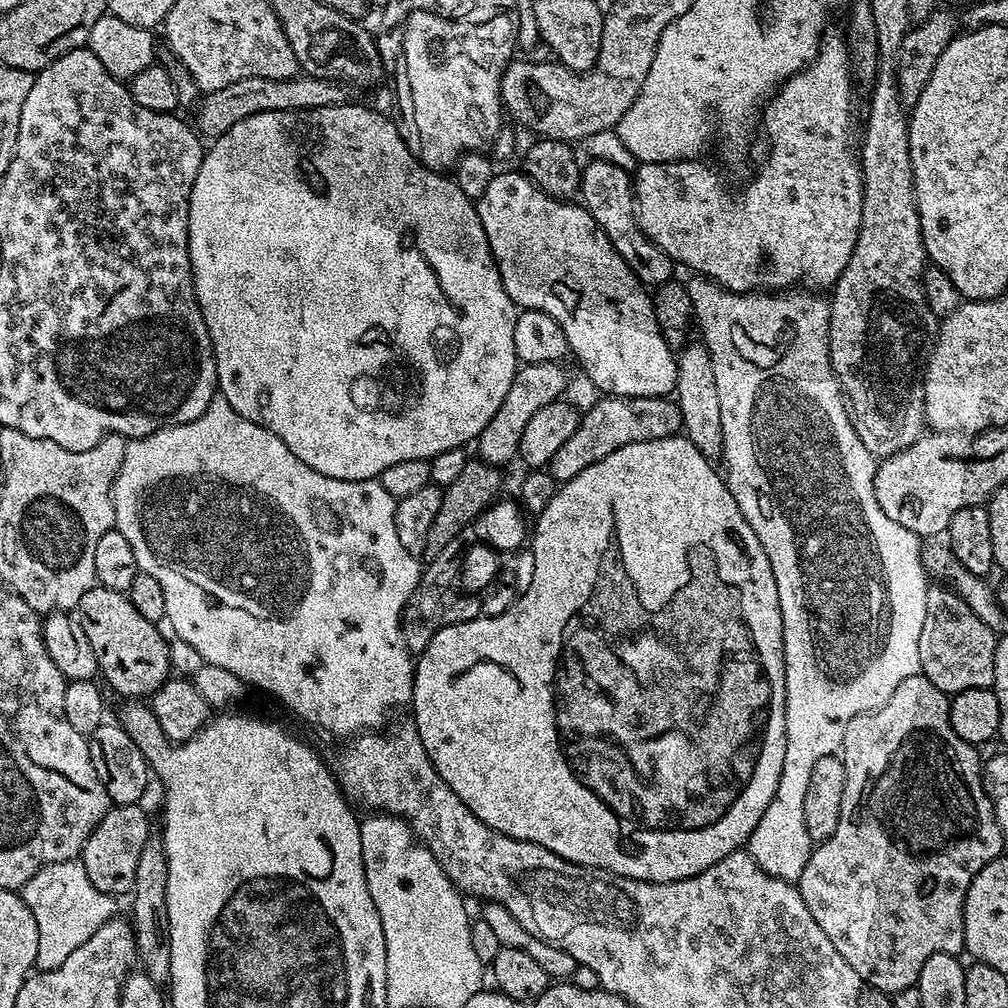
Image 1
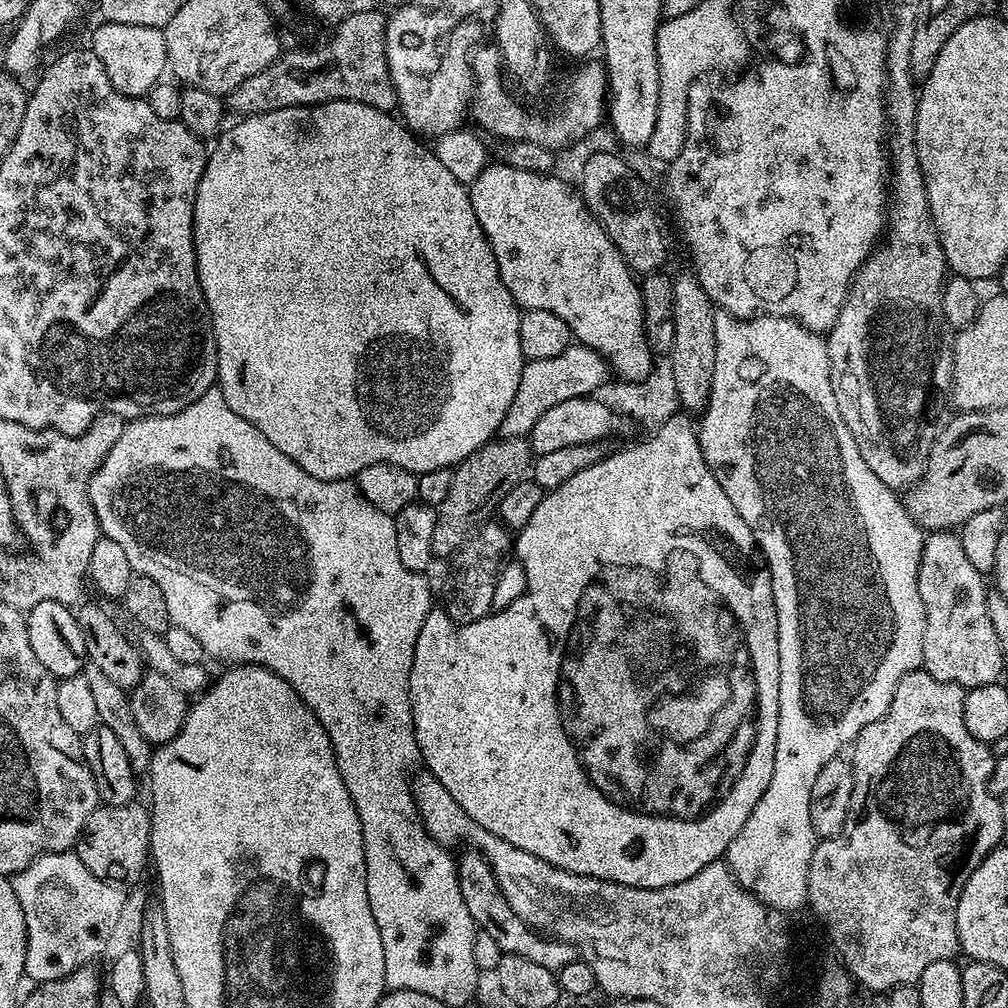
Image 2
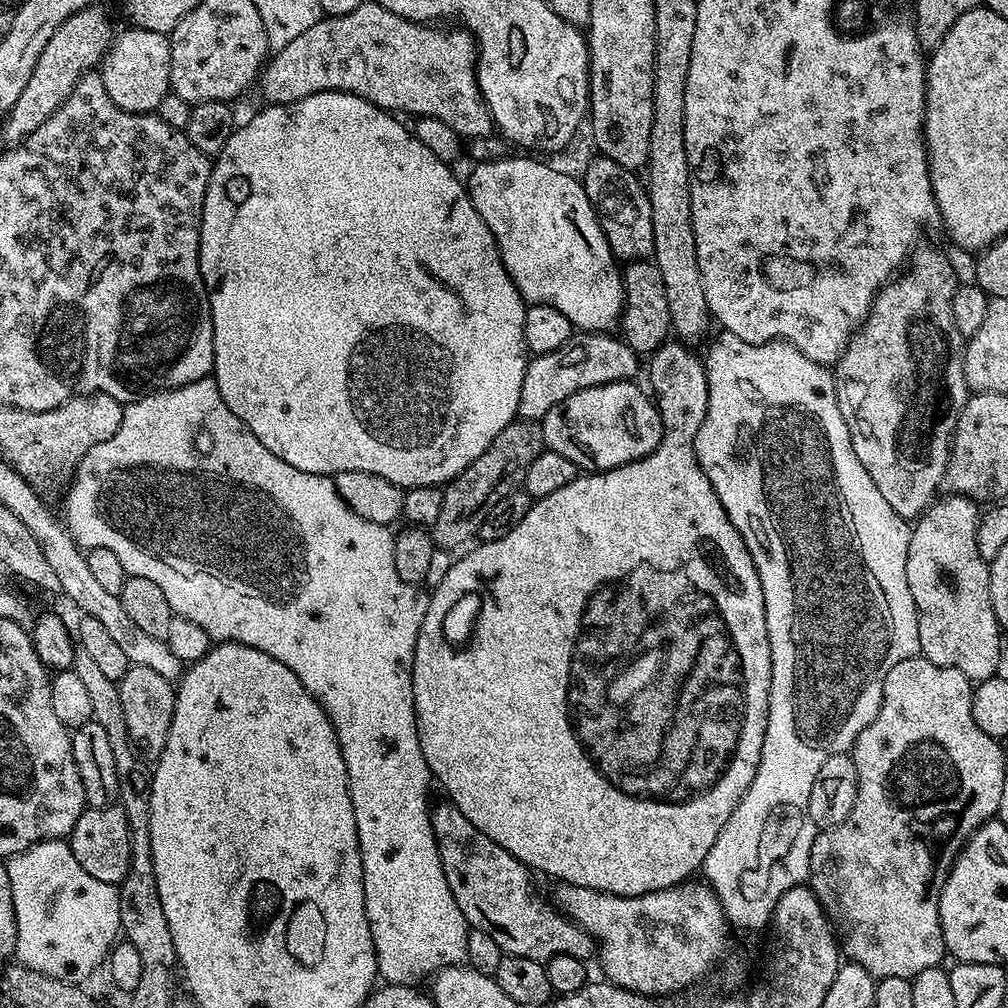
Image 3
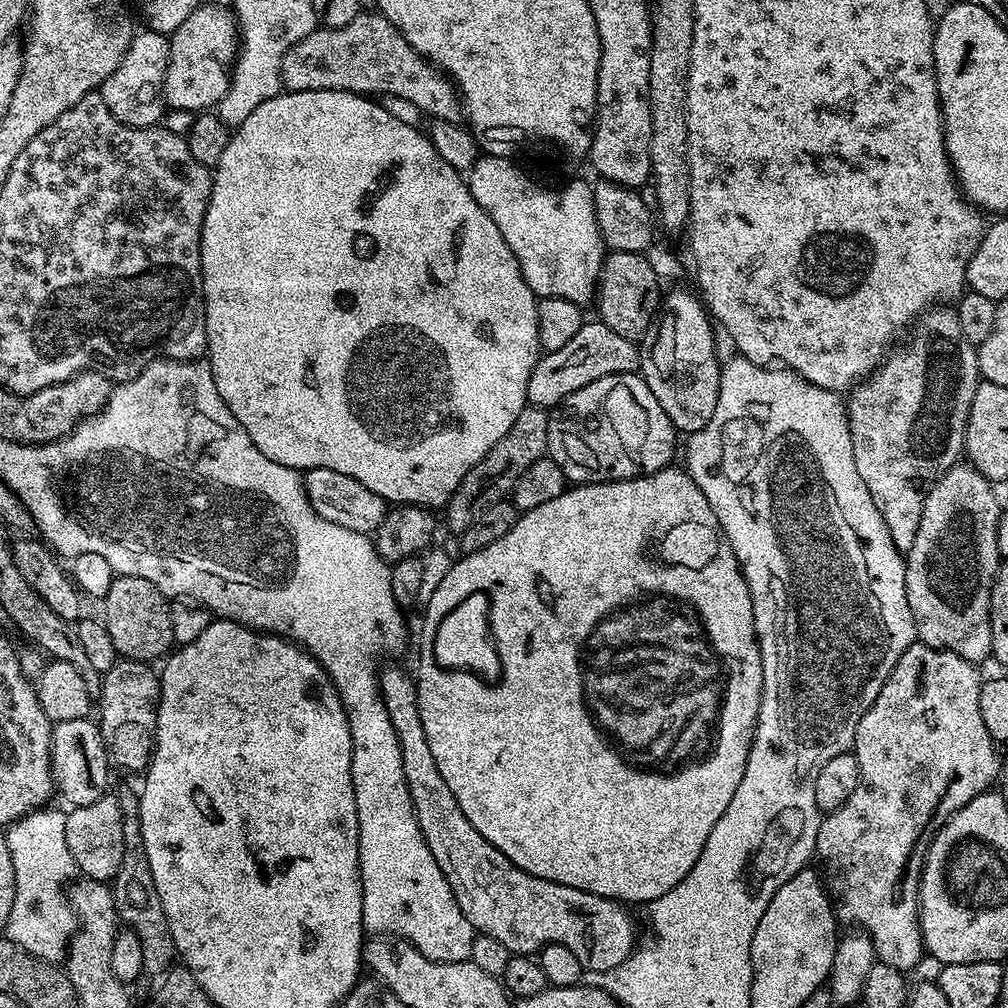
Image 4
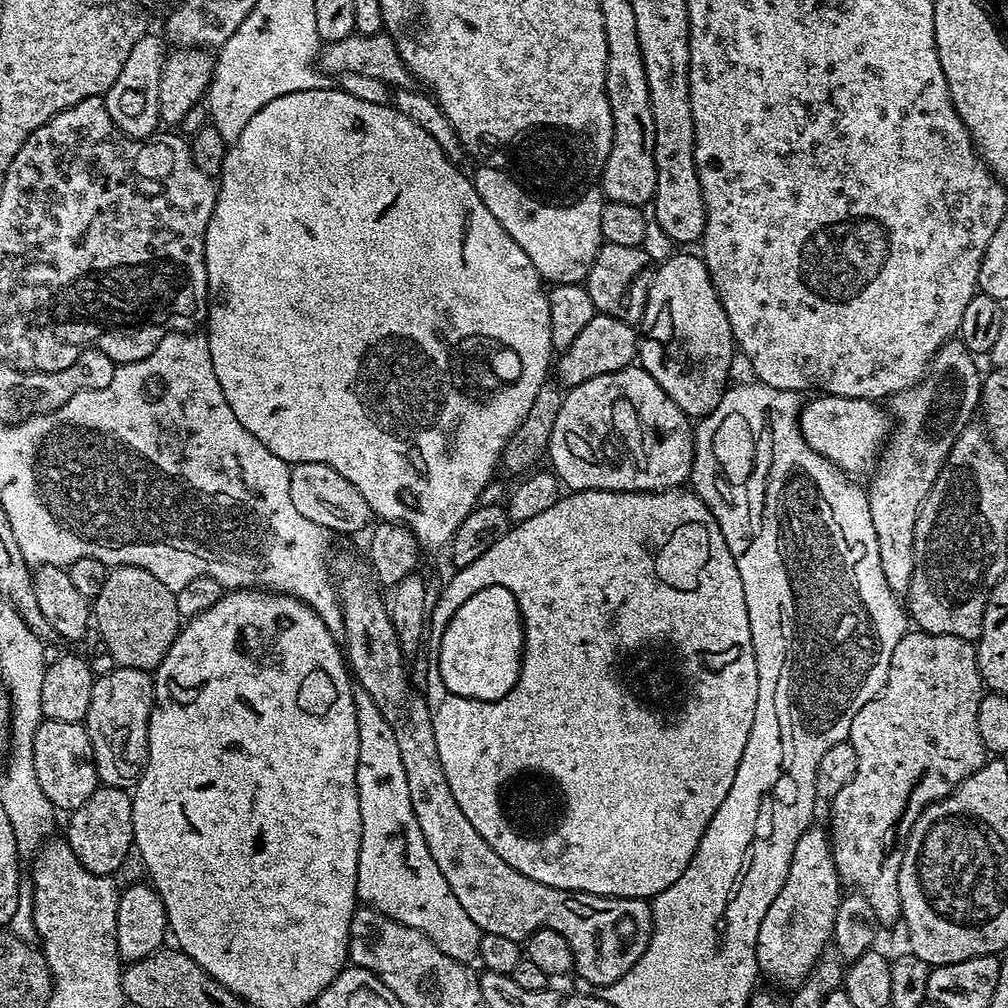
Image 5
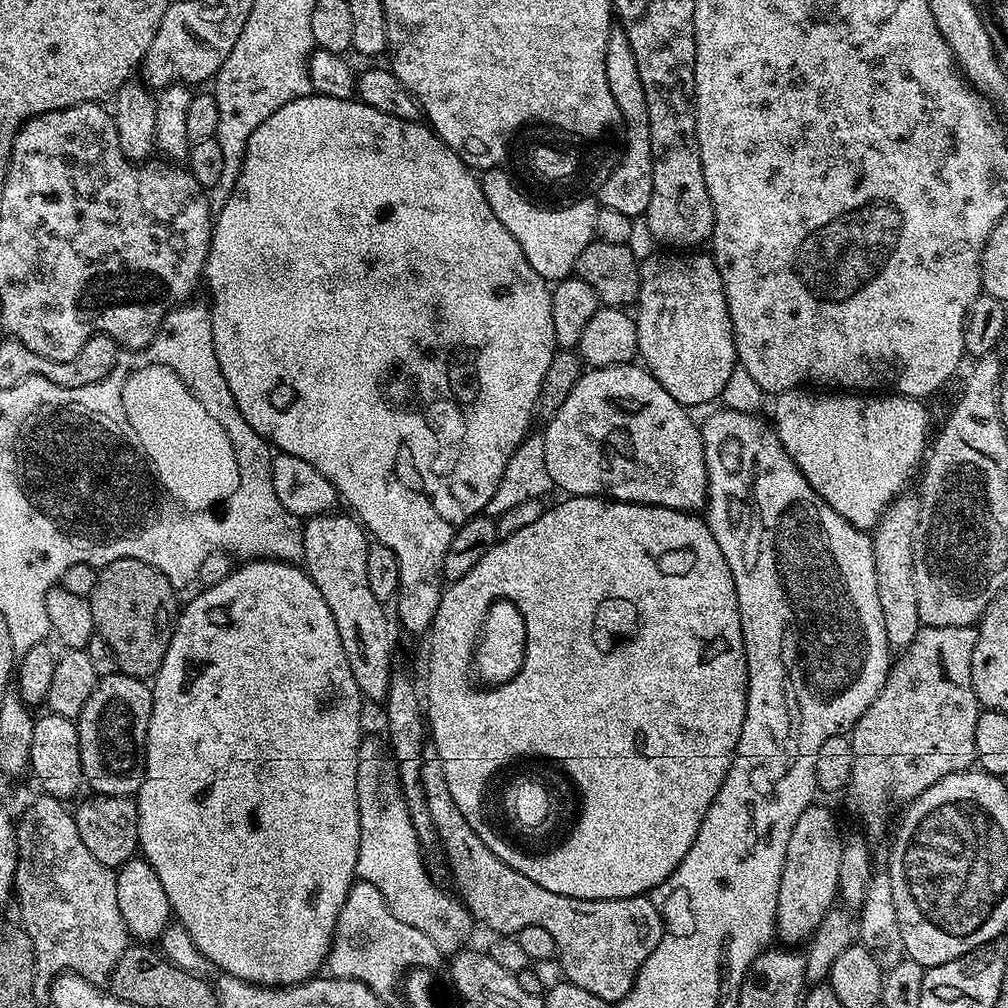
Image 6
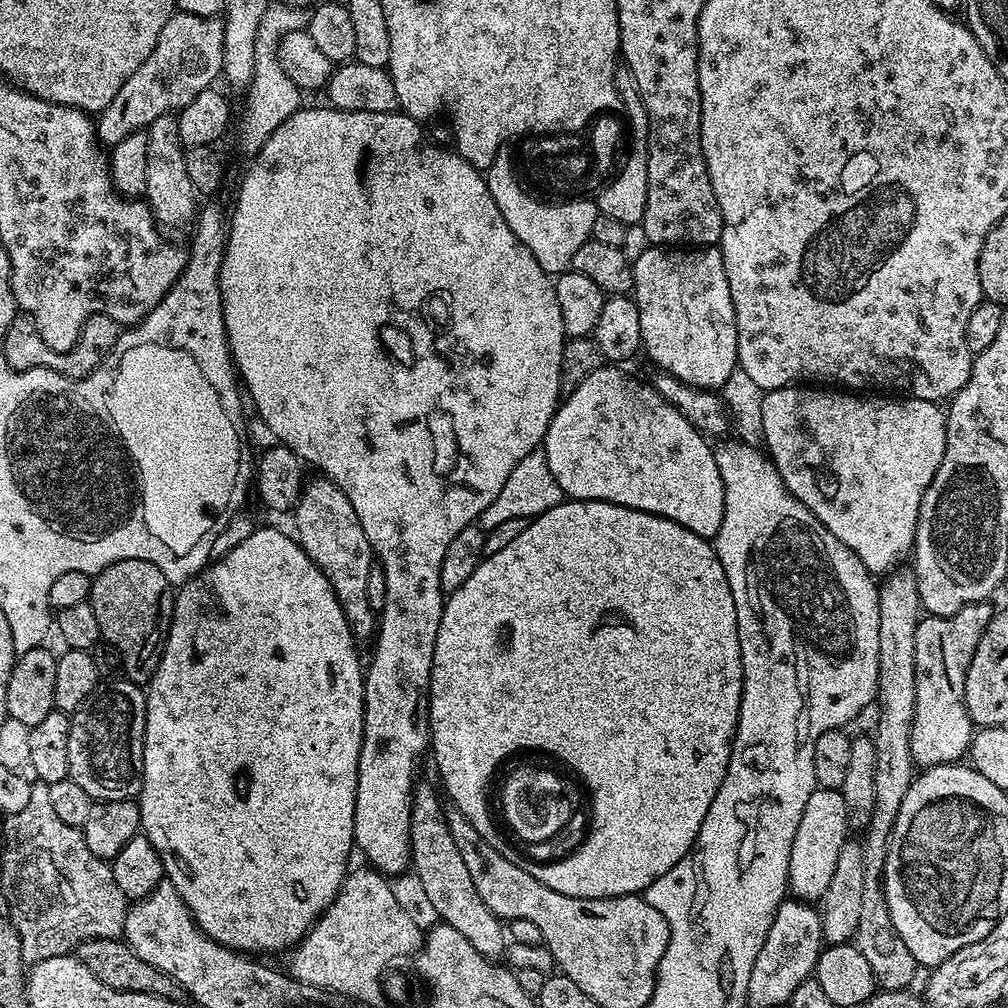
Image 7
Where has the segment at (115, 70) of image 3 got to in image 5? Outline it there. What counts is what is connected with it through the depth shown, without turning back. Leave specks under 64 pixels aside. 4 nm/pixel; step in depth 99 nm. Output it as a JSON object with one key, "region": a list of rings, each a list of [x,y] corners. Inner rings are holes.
{"region":[[[145,34],[134,42],[134,50],[126,57],[126,63],[118,73],[114,86],[103,95],[104,105],[110,118],[124,131],[125,136],[134,140],[147,140],[161,127],[160,111],[158,110],[158,82],[162,82],[162,66],[166,55],[166,44],[153,34]]]}

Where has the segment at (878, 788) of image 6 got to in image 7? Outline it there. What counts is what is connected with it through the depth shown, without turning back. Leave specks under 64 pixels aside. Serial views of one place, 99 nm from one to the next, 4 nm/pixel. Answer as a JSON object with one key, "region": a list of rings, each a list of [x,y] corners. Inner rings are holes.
{"region":[[[991,603],[971,604],[949,616],[925,615],[921,619],[918,630],[914,634],[916,647],[916,705],[914,706],[914,722],[910,730],[910,750],[912,759],[921,769],[933,768],[939,764],[957,763],[972,745],[974,725],[964,705],[966,694],[966,670],[970,666],[970,658],[974,658],[974,650],[982,634],[986,634],[986,626],[990,626],[994,608]]]}

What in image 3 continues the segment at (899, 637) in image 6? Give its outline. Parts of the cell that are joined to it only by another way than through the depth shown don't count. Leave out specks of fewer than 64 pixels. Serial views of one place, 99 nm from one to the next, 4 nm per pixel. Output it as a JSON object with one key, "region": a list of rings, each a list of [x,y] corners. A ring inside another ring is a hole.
{"region":[[[917,247],[906,270],[881,288],[868,317],[834,365],[838,410],[846,418],[854,454],[866,466],[866,474],[878,486],[882,498],[890,502],[894,514],[909,522],[915,521],[933,503],[936,487],[944,484],[948,455],[952,453],[952,435],[970,395],[964,369],[966,338],[958,334],[954,313],[950,310],[958,286],[956,272],[942,253],[924,247]]]}

